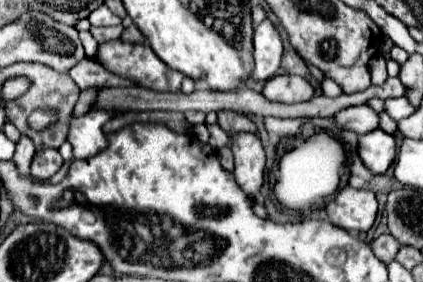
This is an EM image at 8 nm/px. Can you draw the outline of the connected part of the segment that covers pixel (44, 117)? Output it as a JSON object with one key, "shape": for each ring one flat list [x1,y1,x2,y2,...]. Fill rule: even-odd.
{"shape":[[38,109,38,111,32,111,32,115,28,117,28,127,34,131,44,131,56,121,58,121,58,115,52,109]]}

